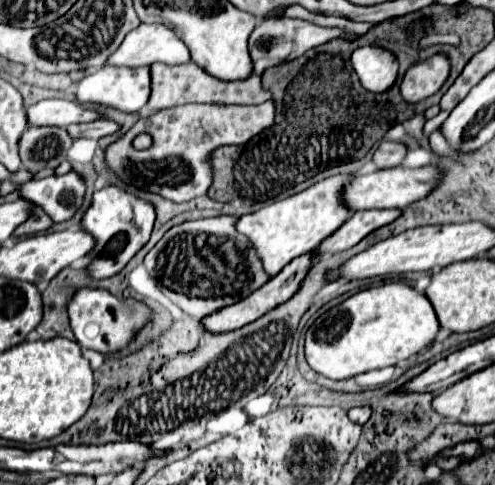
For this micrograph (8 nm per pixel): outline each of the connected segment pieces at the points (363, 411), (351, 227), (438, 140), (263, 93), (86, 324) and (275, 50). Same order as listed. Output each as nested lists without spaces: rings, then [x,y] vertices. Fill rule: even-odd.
[[[359,406],[359,408],[351,408],[349,410],[349,418],[353,422],[359,422],[359,424],[365,424],[371,416],[371,408],[369,406]]]
[[[399,208],[357,210],[357,212],[351,214],[351,218],[335,234],[331,234],[331,238],[327,238],[315,250],[319,250],[319,254],[349,250],[355,244],[359,244],[367,234],[375,232],[381,226],[387,226],[387,224],[395,222],[401,214],[403,214],[403,210],[399,210]]]
[[[441,128],[433,130],[431,136],[429,136],[429,140],[431,140],[431,148],[433,148],[433,152],[437,152],[439,156],[449,156],[449,154],[451,154],[451,148],[447,146],[447,140],[445,140]]]
[[[195,62],[181,64],[181,66],[153,64],[151,80],[153,80],[153,90],[151,90],[151,98],[147,102],[149,112],[157,112],[163,108],[173,108],[173,106],[189,104],[189,102],[253,106],[253,104],[263,104],[263,102],[271,100],[271,92],[261,86],[259,76],[251,76],[247,82],[219,82],[217,78],[211,78],[205,70],[199,70],[199,66],[195,66]]]
[[[77,288],[73,296],[69,298],[67,304],[69,320],[71,320],[71,330],[75,334],[75,340],[79,346],[97,350],[101,354],[111,354],[121,348],[125,348],[131,340],[131,336],[143,328],[149,308],[137,300],[123,300],[113,296],[107,290],[101,288]]]
[[[287,16],[263,20],[259,26],[255,26],[255,30],[251,32],[251,38],[249,38],[249,54],[251,54],[253,66],[255,66],[255,74],[263,74],[263,70],[267,70],[271,66],[283,64],[287,60],[295,60],[295,58],[303,56],[307,50],[317,48],[317,46],[327,44],[327,42],[337,40],[337,38],[351,42],[351,40],[357,40],[359,34],[343,30],[343,28],[335,28],[335,26],[331,26],[331,28],[329,26],[317,26],[309,20],[287,18]]]

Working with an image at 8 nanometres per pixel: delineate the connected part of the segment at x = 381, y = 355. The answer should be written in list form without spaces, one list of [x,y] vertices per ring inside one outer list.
[[[389,282],[361,290],[321,314],[307,332],[305,358],[315,372],[331,380],[347,380],[369,370],[397,366],[429,348],[437,332],[439,320],[429,298],[403,282]]]

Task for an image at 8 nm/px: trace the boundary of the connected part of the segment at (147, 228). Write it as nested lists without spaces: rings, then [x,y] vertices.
[[[107,186],[97,190],[91,208],[85,212],[83,226],[89,234],[95,234],[97,248],[93,252],[93,262],[89,264],[89,274],[93,278],[115,276],[135,254],[143,248],[151,236],[155,224],[155,206],[143,198],[125,192],[119,186]]]

